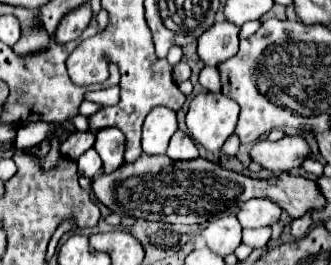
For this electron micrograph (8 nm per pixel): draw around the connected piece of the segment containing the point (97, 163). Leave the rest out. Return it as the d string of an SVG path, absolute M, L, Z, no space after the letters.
M91 148L85 154L81 154L77 158L77 166L79 166L79 174L85 178L93 178L97 172L101 172L101 158L99 154Z

